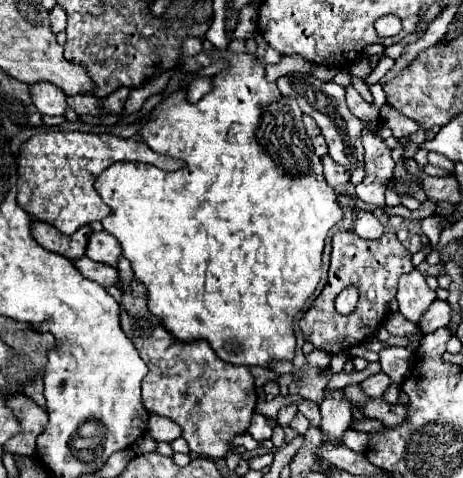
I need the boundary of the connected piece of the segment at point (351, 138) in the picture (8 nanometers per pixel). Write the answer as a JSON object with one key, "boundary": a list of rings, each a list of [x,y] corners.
{"boundary":[[[291,74],[281,76],[277,80],[277,88],[281,90],[283,96],[295,98],[297,104],[301,106],[303,114],[309,114],[311,118],[315,118],[315,122],[321,128],[323,138],[327,140],[329,156],[351,172],[351,184],[359,184],[365,178],[363,156],[361,156],[361,140],[359,140],[363,124],[349,112],[347,102],[345,102],[345,88],[335,84],[335,82],[317,80],[311,74],[297,74],[297,78]]]}

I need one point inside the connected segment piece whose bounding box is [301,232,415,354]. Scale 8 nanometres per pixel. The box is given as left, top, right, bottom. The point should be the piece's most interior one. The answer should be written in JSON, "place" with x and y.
{"place":[374,267]}

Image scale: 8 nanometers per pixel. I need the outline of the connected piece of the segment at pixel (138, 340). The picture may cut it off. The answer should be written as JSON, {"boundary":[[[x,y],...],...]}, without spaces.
{"boundary":[[[133,280],[133,292],[123,294],[121,328],[137,346],[141,358],[149,366],[149,376],[143,378],[143,404],[149,412],[167,416],[183,428],[191,452],[209,458],[225,458],[231,440],[247,432],[255,414],[255,386],[247,366],[225,364],[205,340],[183,344],[177,342],[155,318],[147,312],[145,290]]]}

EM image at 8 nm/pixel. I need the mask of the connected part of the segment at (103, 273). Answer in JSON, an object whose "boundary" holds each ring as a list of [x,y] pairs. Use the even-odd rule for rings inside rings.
{"boundary":[[[83,256],[81,260],[77,260],[75,266],[79,268],[79,272],[81,272],[85,278],[89,278],[89,280],[105,286],[105,288],[119,284],[119,270],[113,268],[113,266],[93,262],[93,260],[89,260],[87,256]]]}

